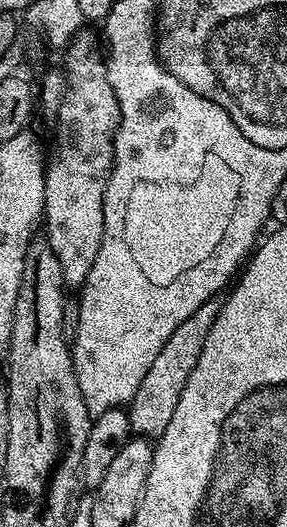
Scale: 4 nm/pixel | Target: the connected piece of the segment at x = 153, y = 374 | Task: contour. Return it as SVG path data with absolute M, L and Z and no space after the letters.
M220 297L209 298L175 332L171 332L171 337L167 339L167 344L159 348L159 356L155 356L151 368L147 368L147 376L143 376L143 381L139 384L139 392L129 401L129 429L134 435L156 440L161 433L171 424L171 416L175 413L175 408L179 404L179 396L183 396L183 384L187 384L187 379L191 377L191 372L195 372L195 364L199 364L199 352L203 352L203 343L207 340L207 335L211 333L211 324L215 324L215 316L219 316L222 299Z

